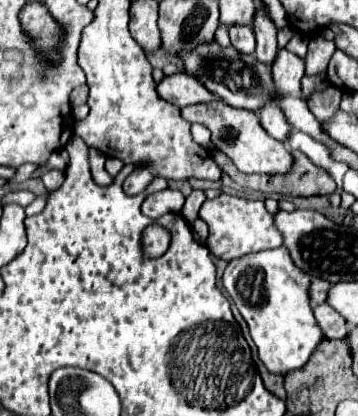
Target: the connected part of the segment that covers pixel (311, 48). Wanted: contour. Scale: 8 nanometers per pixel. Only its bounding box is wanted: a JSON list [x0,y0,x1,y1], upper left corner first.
[305,36,335,76]

